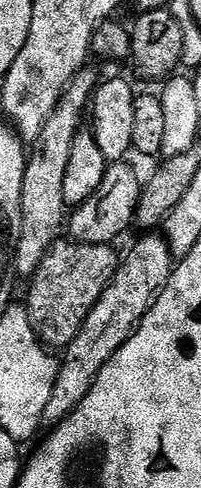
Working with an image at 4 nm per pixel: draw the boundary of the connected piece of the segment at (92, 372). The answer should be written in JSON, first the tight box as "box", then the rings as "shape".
{"box":[42,233,174,428],"shape":[[[144,233],[139,237],[141,239],[129,249],[128,256],[119,260],[116,275],[102,297],[98,297],[98,305],[94,305],[94,309],[88,314],[74,341],[63,348],[64,360],[59,360],[54,389],[42,413],[45,428],[58,426],[71,411],[78,409],[82,397],[90,393],[106,361],[110,361],[110,357],[114,357],[114,353],[118,353],[118,349],[122,349],[126,341],[130,341],[130,337],[136,332],[136,326],[144,320],[146,313],[150,313],[170,281],[174,256],[168,247],[168,240],[160,233]]]}

